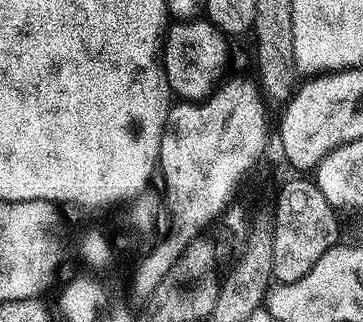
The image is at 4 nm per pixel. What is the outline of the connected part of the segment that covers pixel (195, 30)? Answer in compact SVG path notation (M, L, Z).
M204 18L181 20L167 25L162 37L162 63L168 84L181 101L205 100L221 83L225 75L224 67L228 64L227 43L229 41L224 33Z

